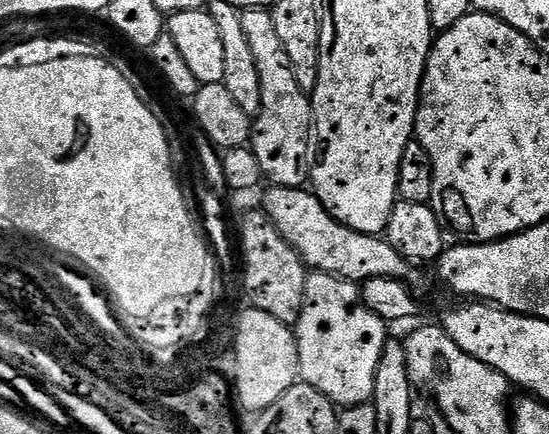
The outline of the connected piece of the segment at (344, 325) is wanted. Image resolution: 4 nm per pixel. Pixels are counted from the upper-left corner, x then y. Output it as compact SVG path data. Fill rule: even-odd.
M309 273L302 316L294 327L303 385L312 386L318 392L322 392L340 408L371 402L374 392L374 372L378 368L378 360L382 356L382 348L386 341L384 330L386 323L378 316L374 316L370 308L366 308L357 283L348 282L344 278L335 278L332 274Z

